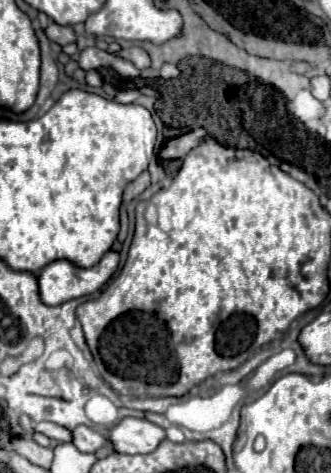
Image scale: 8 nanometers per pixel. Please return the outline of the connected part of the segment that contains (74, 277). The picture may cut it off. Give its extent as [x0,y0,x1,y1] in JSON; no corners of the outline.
[37,251,117,305]

